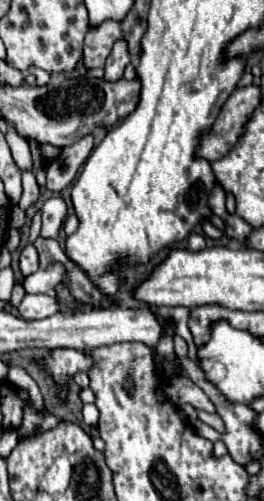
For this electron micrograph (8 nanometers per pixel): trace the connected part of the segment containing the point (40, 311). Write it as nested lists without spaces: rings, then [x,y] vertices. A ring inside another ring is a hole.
[[[25,295],[19,305],[19,313],[23,319],[45,319],[55,315],[61,305],[49,295]]]

